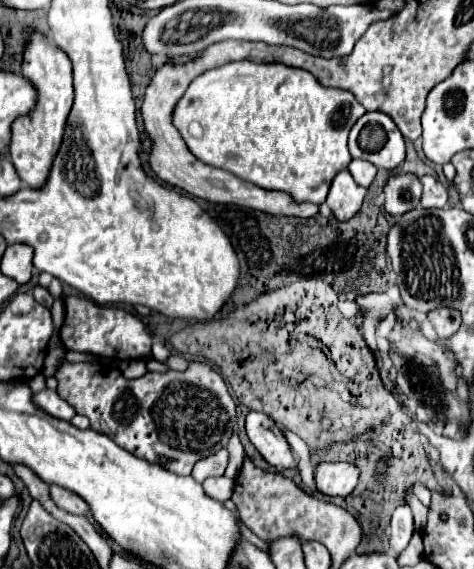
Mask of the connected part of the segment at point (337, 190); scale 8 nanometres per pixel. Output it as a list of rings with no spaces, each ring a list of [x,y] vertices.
[[[344,169],[334,177],[330,185],[330,193],[326,197],[326,205],[334,211],[338,221],[348,221],[360,211],[364,195],[366,189],[352,179],[348,169]]]

